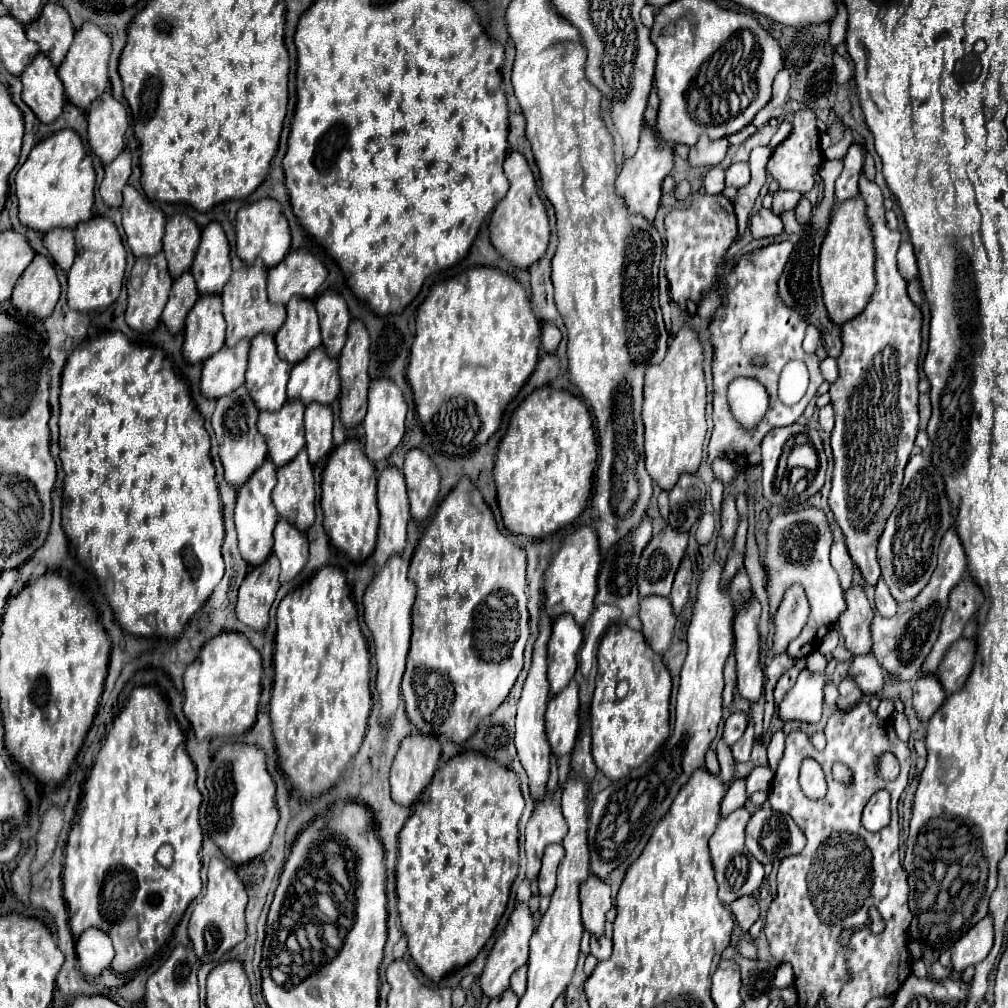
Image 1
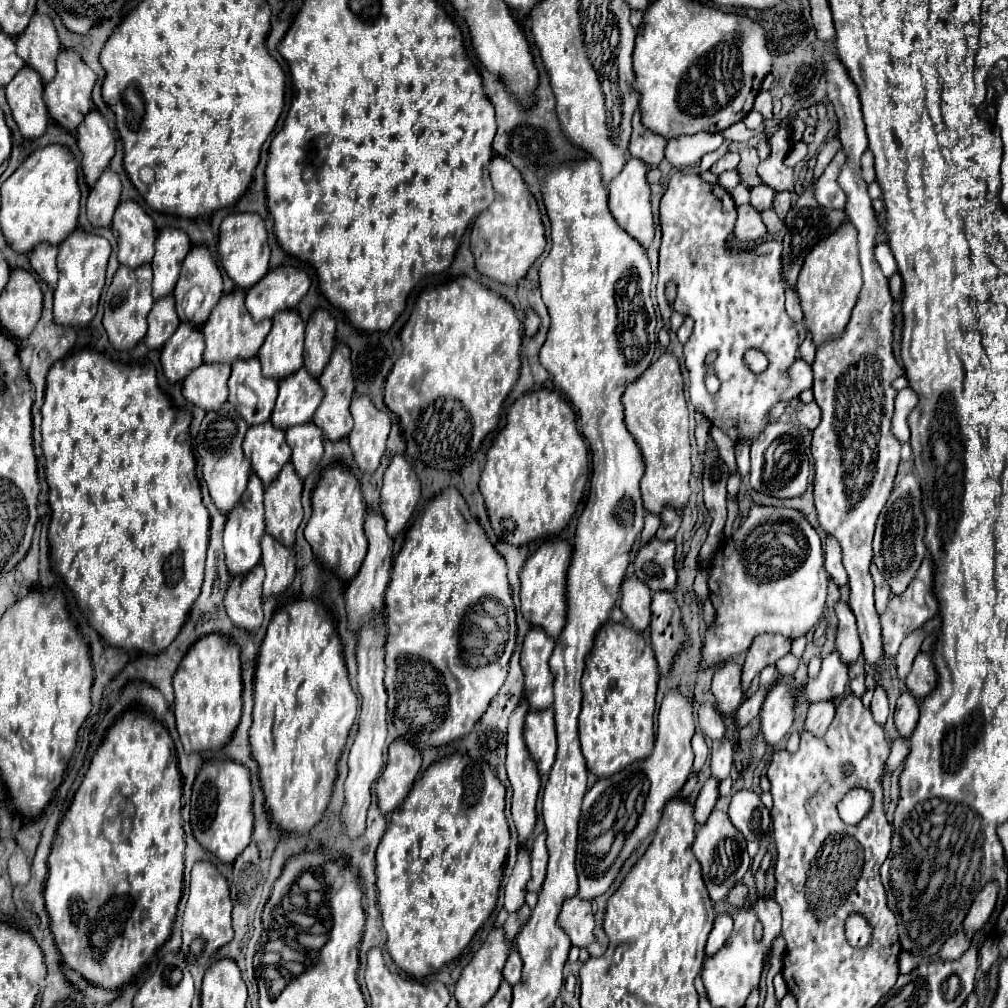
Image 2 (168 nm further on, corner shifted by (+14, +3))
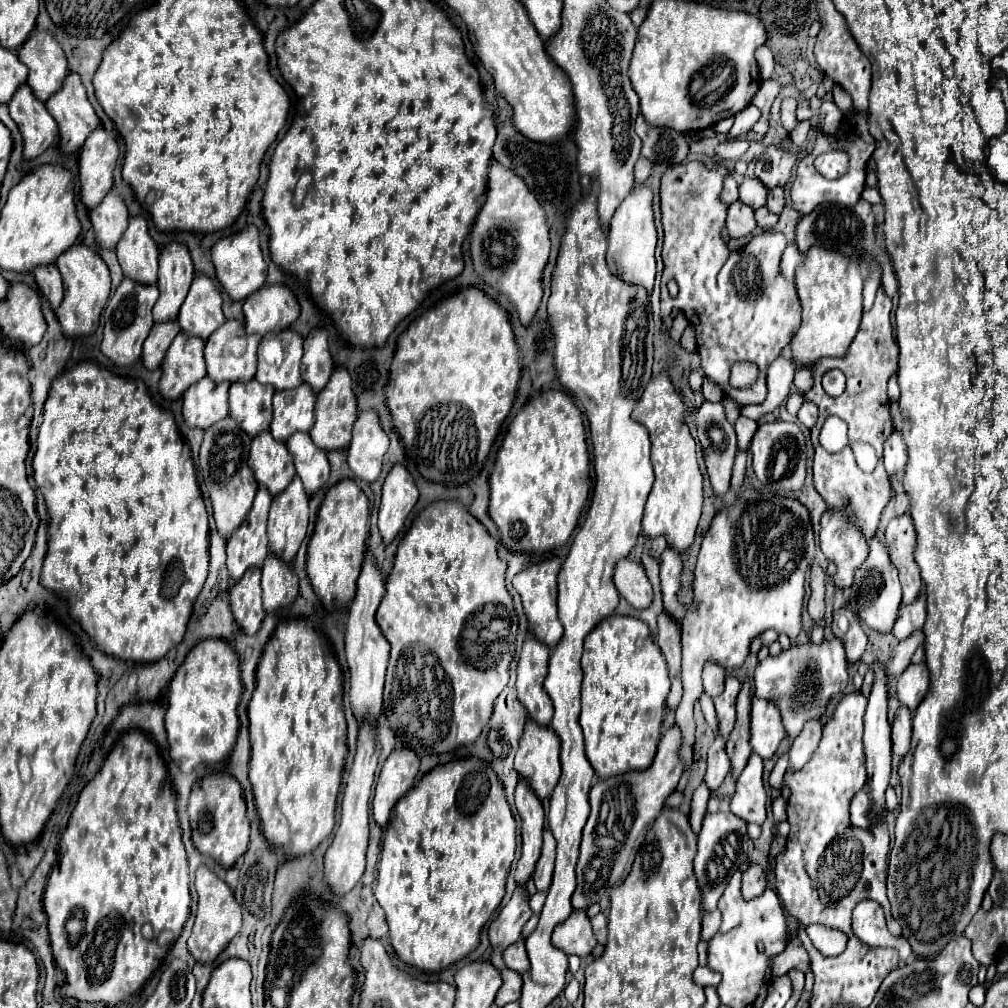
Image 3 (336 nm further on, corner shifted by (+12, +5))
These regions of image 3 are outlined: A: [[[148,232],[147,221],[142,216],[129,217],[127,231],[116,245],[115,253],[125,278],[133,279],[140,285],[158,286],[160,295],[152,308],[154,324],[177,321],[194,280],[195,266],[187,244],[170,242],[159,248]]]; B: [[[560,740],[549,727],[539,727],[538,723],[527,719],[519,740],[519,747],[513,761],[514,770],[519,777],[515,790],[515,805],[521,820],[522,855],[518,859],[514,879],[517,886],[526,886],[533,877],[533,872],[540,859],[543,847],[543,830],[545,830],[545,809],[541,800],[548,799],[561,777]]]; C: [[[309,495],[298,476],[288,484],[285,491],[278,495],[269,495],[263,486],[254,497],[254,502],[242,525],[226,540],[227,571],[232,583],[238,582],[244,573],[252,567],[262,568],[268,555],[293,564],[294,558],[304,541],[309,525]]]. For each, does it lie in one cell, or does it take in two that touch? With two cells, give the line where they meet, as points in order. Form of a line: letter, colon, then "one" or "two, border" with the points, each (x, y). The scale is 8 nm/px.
A: two, border (160, 248), (158, 267), (157, 285)
B: two, border (519, 780), (524, 780), (529, 785), (529, 788), (541, 799)
C: two, border (273, 496), (266, 522), (267, 549), (269, 553)

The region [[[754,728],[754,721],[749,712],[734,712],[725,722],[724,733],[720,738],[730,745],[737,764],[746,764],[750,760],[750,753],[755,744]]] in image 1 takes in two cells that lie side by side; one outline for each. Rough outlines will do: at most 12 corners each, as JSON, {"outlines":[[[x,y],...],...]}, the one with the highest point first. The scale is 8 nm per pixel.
{"outlines":[[[749,712],[730,714],[720,738],[731,747],[744,735]],[[754,721],[731,746],[734,761],[746,764],[755,744]]]}

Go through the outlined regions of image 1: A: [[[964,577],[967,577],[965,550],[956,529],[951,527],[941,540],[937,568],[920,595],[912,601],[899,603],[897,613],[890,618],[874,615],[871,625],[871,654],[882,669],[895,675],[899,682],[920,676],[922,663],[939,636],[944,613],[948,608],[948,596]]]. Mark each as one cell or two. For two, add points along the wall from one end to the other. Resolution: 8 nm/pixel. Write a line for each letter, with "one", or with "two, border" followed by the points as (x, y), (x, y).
A: one

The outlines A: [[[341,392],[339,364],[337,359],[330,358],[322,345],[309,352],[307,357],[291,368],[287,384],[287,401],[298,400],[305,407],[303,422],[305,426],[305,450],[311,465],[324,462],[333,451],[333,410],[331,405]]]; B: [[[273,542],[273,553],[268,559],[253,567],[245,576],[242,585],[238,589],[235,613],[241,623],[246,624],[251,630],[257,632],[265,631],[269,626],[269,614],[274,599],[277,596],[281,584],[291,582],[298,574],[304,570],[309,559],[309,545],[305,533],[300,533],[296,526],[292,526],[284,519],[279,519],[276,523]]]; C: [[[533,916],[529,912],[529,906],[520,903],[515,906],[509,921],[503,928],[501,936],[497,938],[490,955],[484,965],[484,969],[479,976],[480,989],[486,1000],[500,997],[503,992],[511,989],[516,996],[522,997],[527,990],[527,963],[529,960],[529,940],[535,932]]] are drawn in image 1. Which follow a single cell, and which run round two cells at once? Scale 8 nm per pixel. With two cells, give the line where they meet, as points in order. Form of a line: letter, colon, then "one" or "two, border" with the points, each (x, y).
A: two, border (330, 406), (313, 402), (305, 407)
B: two, border (273, 552), (279, 560), (278, 580), (281, 583)
C: two, border (526, 965), (521, 965), (511, 975), (509, 981), (510, 988)

